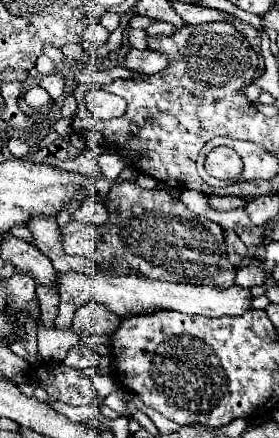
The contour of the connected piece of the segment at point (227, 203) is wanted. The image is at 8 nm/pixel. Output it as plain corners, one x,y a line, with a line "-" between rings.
209,196
209,206
213,210
235,210
235,208
243,208
245,206
245,198
235,198
235,196

